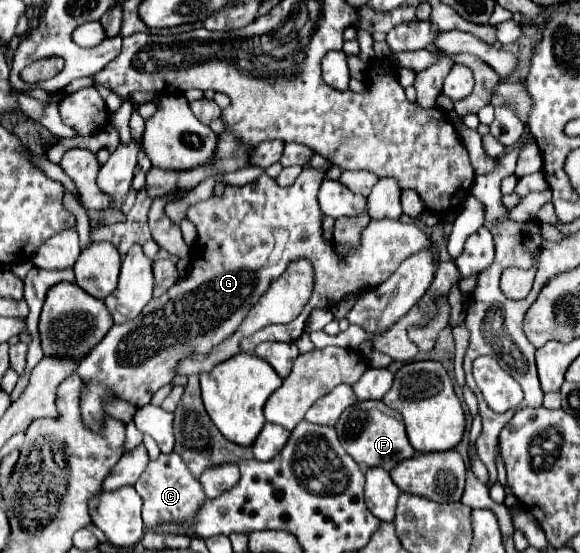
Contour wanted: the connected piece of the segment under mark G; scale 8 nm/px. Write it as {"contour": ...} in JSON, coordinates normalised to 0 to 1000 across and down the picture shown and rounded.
{"contour":[[[522,307],[519,318],[509,325],[505,336],[484,340],[471,322],[450,318],[436,333],[422,336],[395,336],[388,344],[388,354],[381,358],[360,358],[353,365],[343,365],[329,373],[322,383],[322,394],[340,409],[340,441],[329,456],[329,495],[322,503],[305,506],[278,539],[260,542],[247,564],[226,579],[222,586],[198,586],[181,604],[181,611],[147,644],[147,651],[136,658],[133,676],[147,687],[143,716],[140,716],[140,741],[143,759],[153,774],[171,778],[174,759],[181,752],[178,727],[188,712],[202,712],[205,720],[226,727],[229,734],[243,738],[257,731],[260,716],[284,694],[291,694],[302,680],[302,662],[309,651],[322,647],[333,637],[353,640],[371,622],[384,618],[391,608],[398,608],[416,579],[422,575],[426,561],[443,546],[443,539],[460,524],[460,514],[484,499],[484,492],[495,485],[495,477],[522,463],[540,477],[543,488],[543,521],[540,535],[522,557],[522,564],[498,586],[488,590],[467,590],[467,615],[471,618],[509,618],[522,597],[533,568],[543,557],[574,557],[581,546],[598,539],[602,532],[622,532],[640,521],[650,521],[650,514],[660,514],[684,485],[688,477],[716,459],[719,452],[741,445],[752,477],[755,477],[755,456],[747,438],[733,427],[733,420],[719,405],[695,405],[684,398],[640,398],[633,412],[622,420],[619,441],[609,448],[598,448],[595,456],[584,456],[584,445],[574,434],[564,434],[557,427],[553,409],[547,405],[547,344],[560,322],[557,307]]]}

